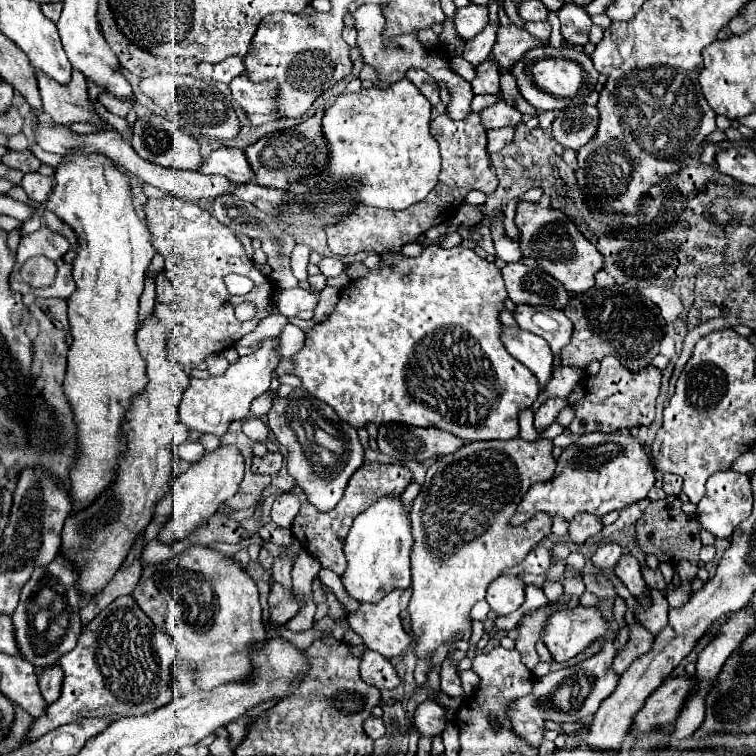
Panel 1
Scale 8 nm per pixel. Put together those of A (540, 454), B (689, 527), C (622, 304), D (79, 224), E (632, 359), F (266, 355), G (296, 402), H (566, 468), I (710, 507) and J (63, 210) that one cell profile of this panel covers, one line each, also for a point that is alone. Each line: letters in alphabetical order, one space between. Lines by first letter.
A
B
C E
D J
F
G
H
I

